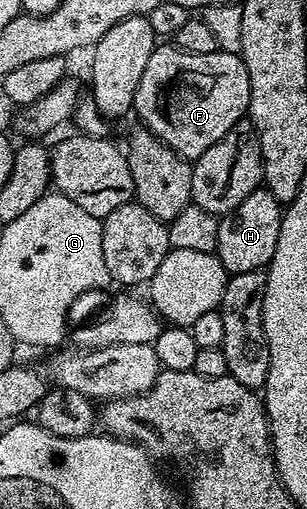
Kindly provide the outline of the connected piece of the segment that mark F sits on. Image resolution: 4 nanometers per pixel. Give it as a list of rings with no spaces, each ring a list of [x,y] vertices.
[[[159,45],[145,64],[145,73],[141,73],[141,85],[137,85],[133,111],[136,116],[139,114],[138,122],[152,131],[162,143],[183,159],[194,161],[205,153],[205,149],[209,149],[209,145],[217,145],[217,141],[221,141],[233,125],[245,118],[250,96],[249,73],[239,55],[221,50],[194,55],[180,51],[174,45]]]

